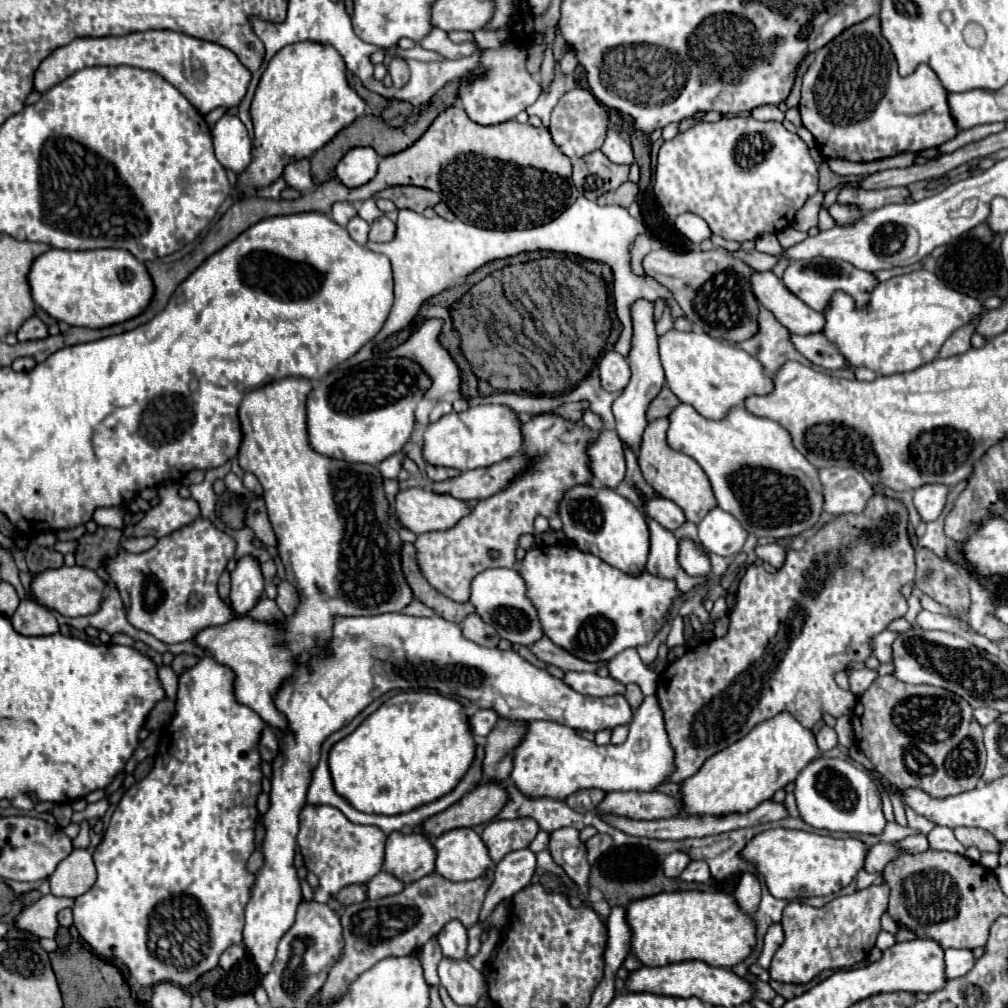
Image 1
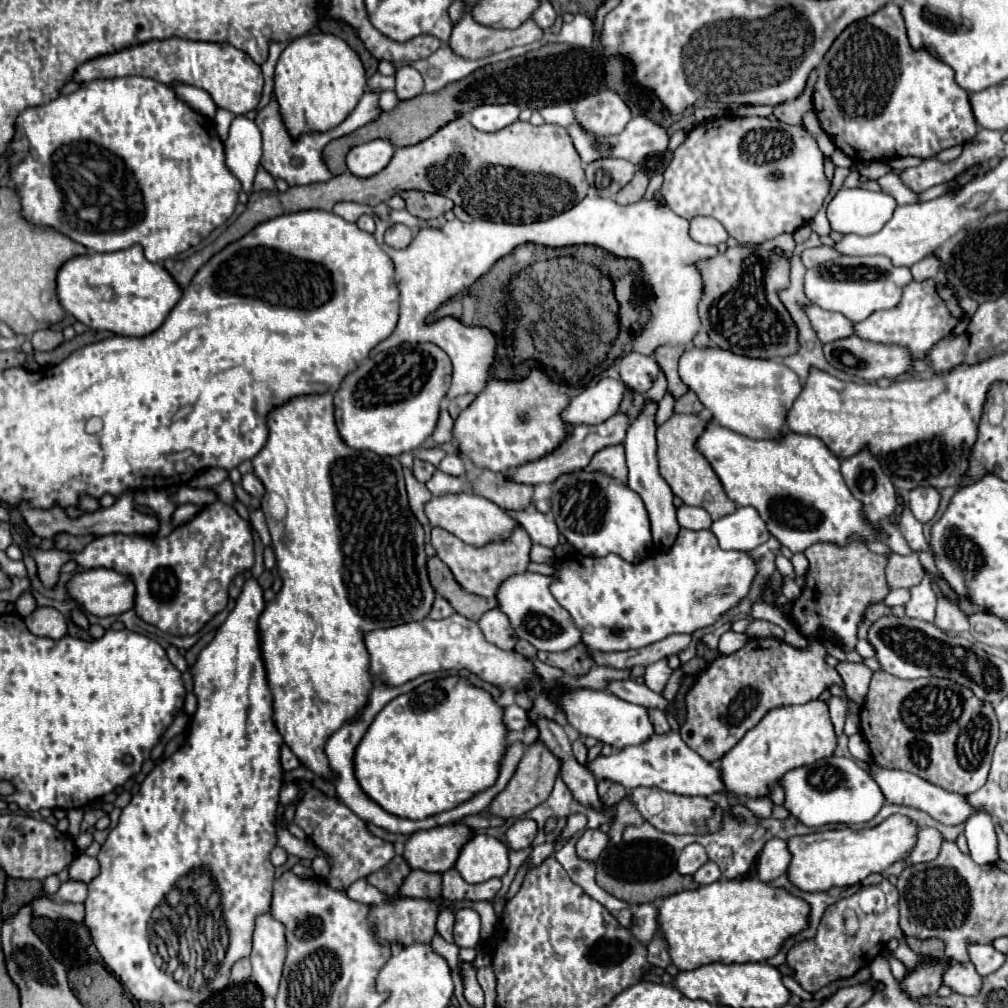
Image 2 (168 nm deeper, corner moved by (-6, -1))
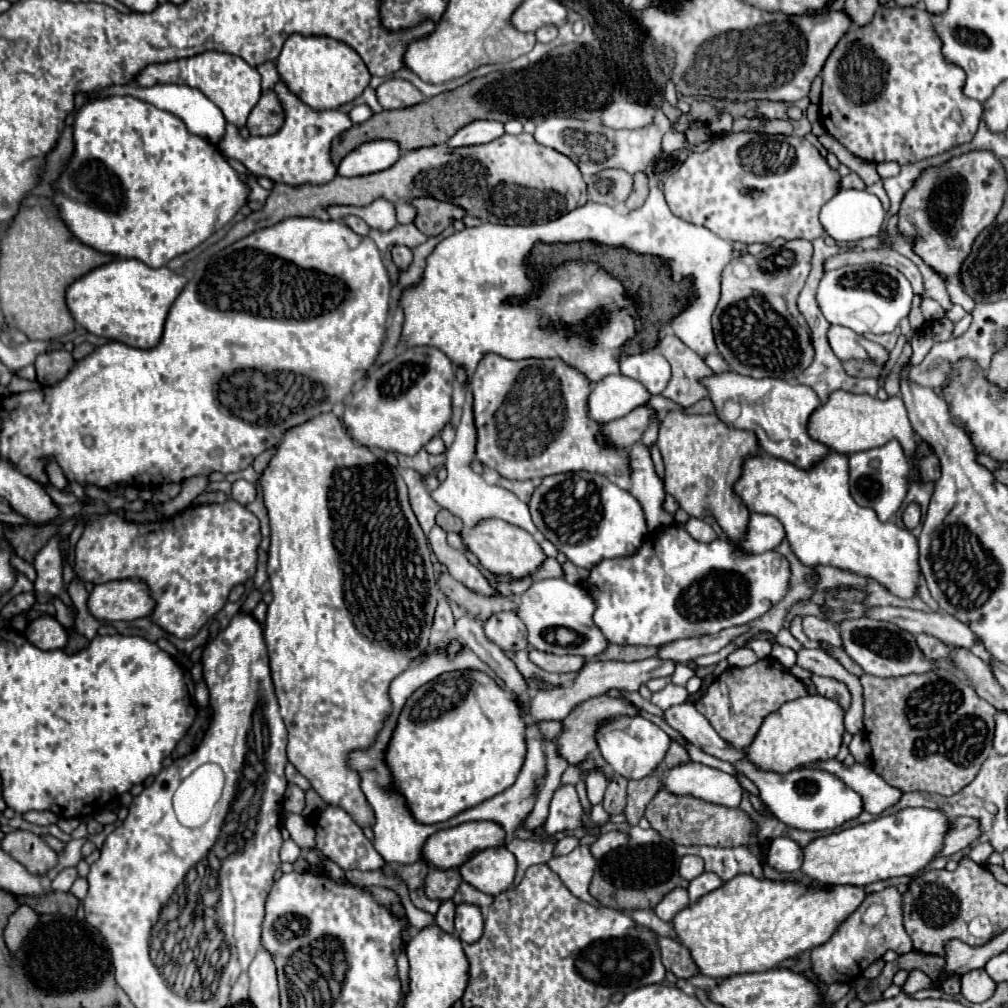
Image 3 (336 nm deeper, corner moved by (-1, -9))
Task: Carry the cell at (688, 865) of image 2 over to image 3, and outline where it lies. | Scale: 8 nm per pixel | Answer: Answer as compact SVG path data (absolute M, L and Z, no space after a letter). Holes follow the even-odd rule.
M684 856L680 860L680 876L686 880L694 880L704 872L704 862L700 856Z

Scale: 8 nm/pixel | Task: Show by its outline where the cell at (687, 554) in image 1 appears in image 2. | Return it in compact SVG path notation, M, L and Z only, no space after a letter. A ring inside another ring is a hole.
M681 530L671 550L655 550L639 564L623 562L619 556L609 554L605 558L593 556L573 556L557 562L551 594L569 612L571 620L581 632L581 644L589 650L599 652L619 652L643 648L659 642L671 634L691 634L705 628L721 618L729 608L733 608L751 586L755 576L755 564L745 552L721 550L717 538L711 530Z

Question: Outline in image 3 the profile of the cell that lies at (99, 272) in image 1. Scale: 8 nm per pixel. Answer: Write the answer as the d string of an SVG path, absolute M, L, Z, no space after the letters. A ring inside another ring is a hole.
M112 260L76 280L66 292L66 302L74 320L88 332L148 350L160 342L168 310L186 282L186 276L166 266L150 268L140 260Z

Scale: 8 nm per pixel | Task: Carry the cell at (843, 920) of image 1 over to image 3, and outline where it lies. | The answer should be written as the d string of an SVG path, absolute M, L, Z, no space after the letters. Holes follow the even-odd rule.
M886 888L878 892L878 904L886 906L886 914L876 926L868 926L862 922L864 910L856 910L846 922L840 924L840 928L834 932L834 936L812 950L812 970L818 974L824 982L852 982L876 960L884 956L886 950L894 950L896 954L908 954L912 952L912 940L904 930L902 922L902 894L896 888Z

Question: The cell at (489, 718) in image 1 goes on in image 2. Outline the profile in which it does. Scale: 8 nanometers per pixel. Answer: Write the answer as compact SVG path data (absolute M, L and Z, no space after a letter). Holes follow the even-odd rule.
M513 704L513 706L505 706L503 708L503 724L507 726L509 732L519 732L527 728L527 712Z

